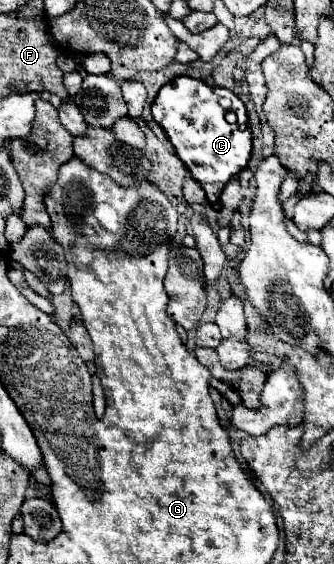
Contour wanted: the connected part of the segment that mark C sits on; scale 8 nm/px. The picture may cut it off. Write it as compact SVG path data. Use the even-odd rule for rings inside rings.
M186 75L166 83L152 103L154 121L166 131L178 157L202 185L210 203L216 203L224 185L248 165L252 151L250 131L240 129L240 123L226 123L226 111L234 111L240 117L240 123L246 121L246 107L230 89L208 85Z

